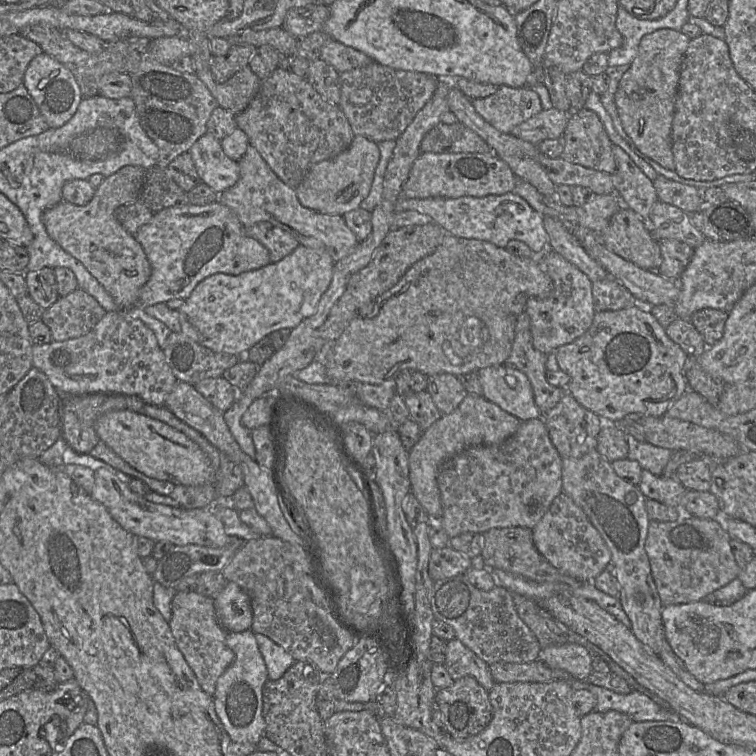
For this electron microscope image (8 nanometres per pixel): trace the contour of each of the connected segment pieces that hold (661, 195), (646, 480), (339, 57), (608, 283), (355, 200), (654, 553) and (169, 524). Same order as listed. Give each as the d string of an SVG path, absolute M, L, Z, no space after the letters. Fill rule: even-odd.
M661 175L652 183L659 201L678 207L688 214L698 211L706 190L681 184Z
M642 469L641 480L637 486L647 499L682 510L682 499L687 489L675 477L656 476Z
M328 39L321 48L320 59L334 67L338 73L363 67L374 62L363 52Z
M607 277L592 283L593 304L596 312L622 310L635 305L635 297L617 280Z
M355 135L347 149L332 159L313 165L301 183L295 188L300 204L322 214L344 215L360 207L368 196L379 161L377 144L360 135Z
M682 515L673 522L650 521L645 552L663 605L703 600L736 579L741 571L731 549L723 518L704 519Z
M106 468L94 471L94 477L90 496L103 504L113 519L136 537L146 537L155 542L167 541L175 546L194 544L213 548L224 547L232 540L232 537L226 534L223 524L208 508L188 510L152 503L132 492L126 479L118 477Z

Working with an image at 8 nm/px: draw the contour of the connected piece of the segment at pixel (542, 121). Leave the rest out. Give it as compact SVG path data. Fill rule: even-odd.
M556 108L542 110L516 126L510 134L534 145L547 139L561 139L570 116Z

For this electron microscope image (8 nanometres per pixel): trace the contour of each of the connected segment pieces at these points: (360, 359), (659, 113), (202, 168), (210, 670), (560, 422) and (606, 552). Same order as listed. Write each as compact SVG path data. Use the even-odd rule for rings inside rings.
M444 234L437 249L414 263L399 282L389 290L379 295L374 301L374 310L367 315L354 317L343 333L335 341L326 341L319 352L318 361L325 366L326 374L330 384L337 384L341 381L355 380L368 384L381 384L384 381L395 377L403 369L414 369L421 373L432 376L441 373L449 373L455 376L477 372L480 369L505 364L514 341L515 326L518 317L525 312L525 305L530 298L543 299L548 297L553 290L551 278L544 272L539 257L519 257L509 253L505 248L477 239L466 239L451 234Z
M660 29L645 35L614 96L623 129L639 151L665 169L675 171L672 153L672 123L681 64L690 38L681 31Z
M207 132L197 139L188 152L201 181L217 194L232 187L238 181L238 161L226 156L220 140L210 133Z
M196 591L176 592L172 600L169 626L177 647L193 670L201 688L213 697L218 678L235 660L234 652L226 644L227 634L233 632L227 632L218 622L214 599Z
M566 392L542 417L550 439L562 458L579 458L596 450L598 434L605 424Z
M564 492L552 502L548 511L532 529L535 547L539 553L563 574L582 582L592 582L605 569L611 567L611 552L604 539L584 511Z

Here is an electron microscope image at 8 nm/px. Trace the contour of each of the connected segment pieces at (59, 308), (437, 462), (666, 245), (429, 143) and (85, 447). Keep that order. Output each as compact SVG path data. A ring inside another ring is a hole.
M77 288L43 310L41 320L50 329L53 341L65 341L89 333L105 314L94 297Z
M468 393L455 410L441 416L422 432L419 441L408 451L410 492L425 509L430 521L439 520L442 516L437 485L440 466L468 447L502 443L517 431L520 424L520 419L488 401L484 396Z
M672 239L659 241L659 247L662 263L658 273L669 280L678 281L691 261L694 249L686 243Z
M438 123L423 137L421 153L492 153L490 146L465 125Z
M89 396L69 403L61 418L62 437L75 451L87 454L100 441L95 429L96 420L106 412L124 409L127 409L126 397Z

